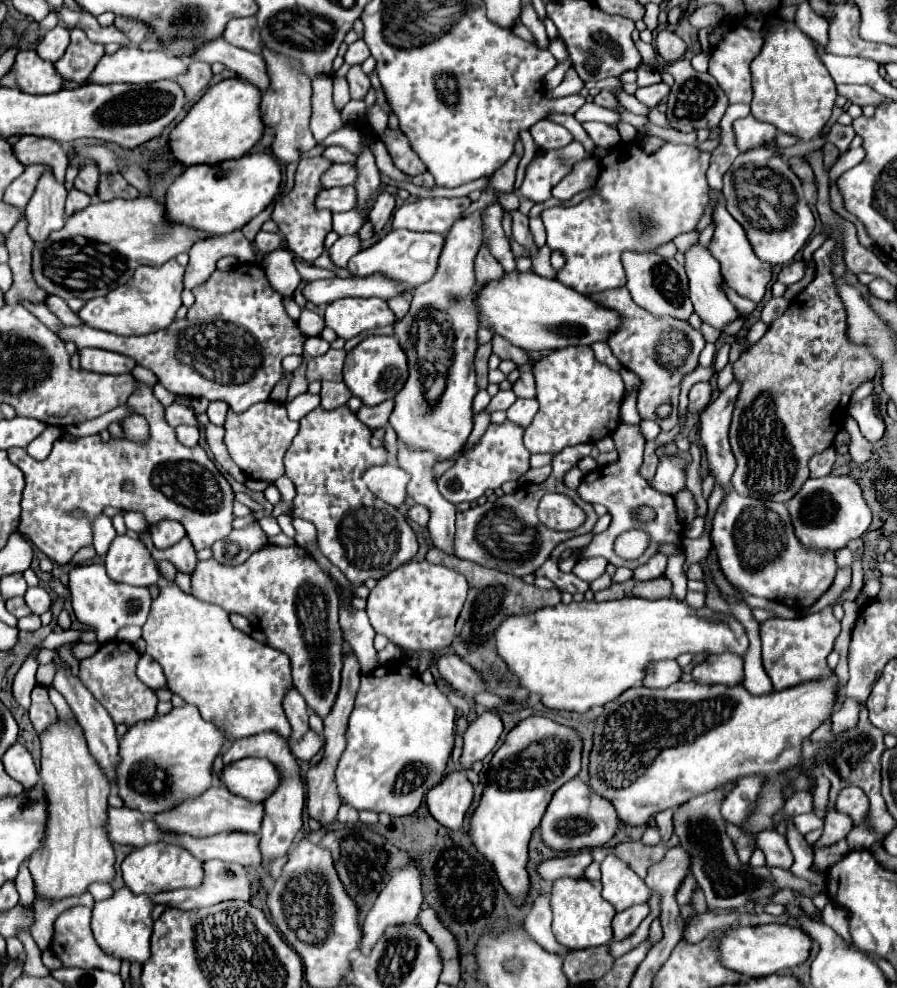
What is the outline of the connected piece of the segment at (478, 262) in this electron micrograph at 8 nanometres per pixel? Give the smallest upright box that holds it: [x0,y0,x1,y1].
[475,246,505,292]

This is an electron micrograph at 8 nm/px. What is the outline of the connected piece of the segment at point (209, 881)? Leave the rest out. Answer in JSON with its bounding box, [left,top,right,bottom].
[151,860,251,910]

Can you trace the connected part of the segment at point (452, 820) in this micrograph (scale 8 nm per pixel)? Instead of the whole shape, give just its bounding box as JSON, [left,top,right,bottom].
[427,770,473,830]

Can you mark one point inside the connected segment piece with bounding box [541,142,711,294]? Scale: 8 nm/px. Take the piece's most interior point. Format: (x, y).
(642, 201)

